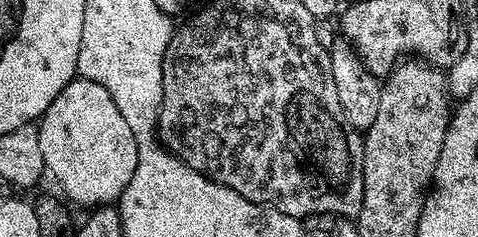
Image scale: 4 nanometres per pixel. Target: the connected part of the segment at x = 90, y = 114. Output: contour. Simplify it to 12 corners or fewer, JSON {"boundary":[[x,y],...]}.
{"boundary":[[74,78],[37,133],[74,205],[120,201],[137,143],[115,98]]}

